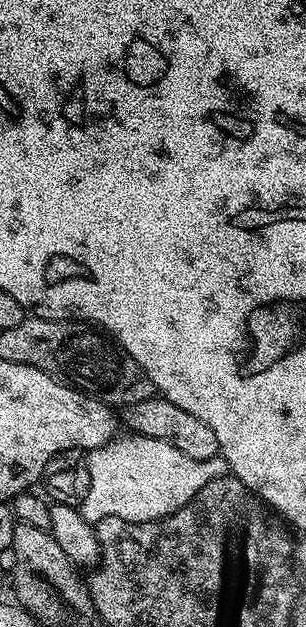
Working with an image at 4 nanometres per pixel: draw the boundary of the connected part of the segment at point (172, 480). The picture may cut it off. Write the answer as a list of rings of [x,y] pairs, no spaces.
[[[131,433],[125,436],[125,439],[117,437],[105,447],[87,452],[90,481],[82,510],[88,522],[93,525],[106,517],[122,517],[129,524],[145,523],[151,519],[164,519],[185,507],[190,500],[195,499],[201,489],[210,485],[210,481],[225,478],[229,474],[228,463],[222,457],[194,461],[194,457],[186,457],[182,449],[174,449],[174,445],[166,441]]]

